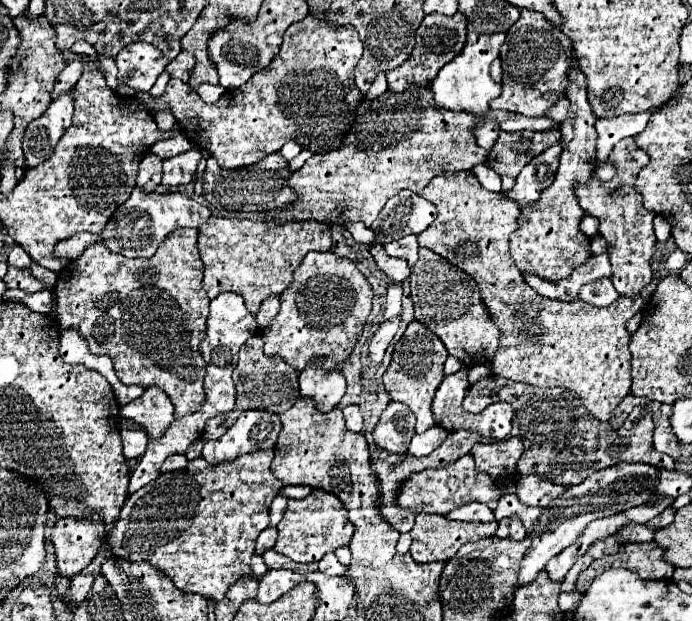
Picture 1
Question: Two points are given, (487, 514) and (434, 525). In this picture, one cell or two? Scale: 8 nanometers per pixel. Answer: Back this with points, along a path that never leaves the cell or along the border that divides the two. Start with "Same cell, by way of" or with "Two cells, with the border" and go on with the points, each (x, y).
Two cells, with the border (447, 515), (447, 517), (451, 518), (452, 520), (462, 522), (490, 523), (496, 521)

